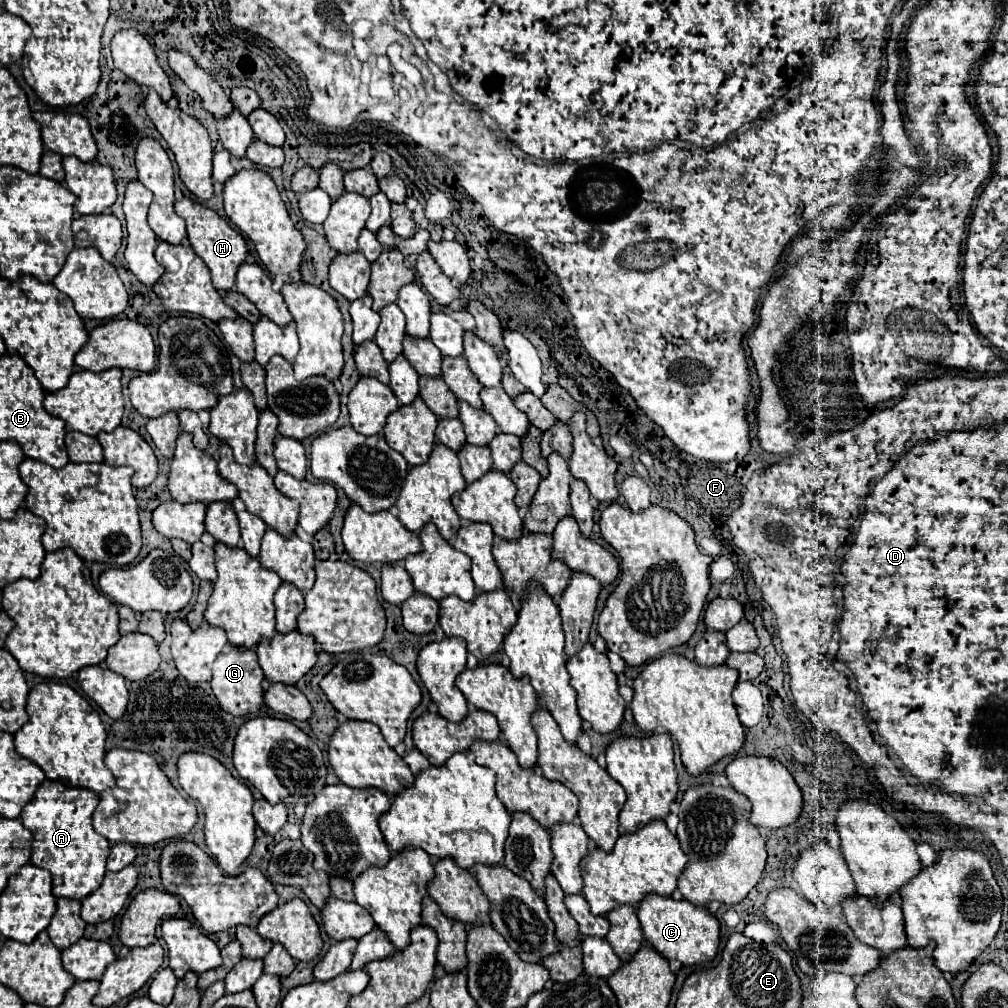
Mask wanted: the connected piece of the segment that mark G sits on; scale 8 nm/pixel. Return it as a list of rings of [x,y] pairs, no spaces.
[[[232,646],[232,648],[226,648],[222,654],[218,654],[210,684],[220,706],[224,706],[224,710],[236,716],[246,716],[246,714],[256,714],[258,708],[262,706],[262,694],[264,694],[262,680],[264,680],[264,672],[260,670],[254,648]]]

